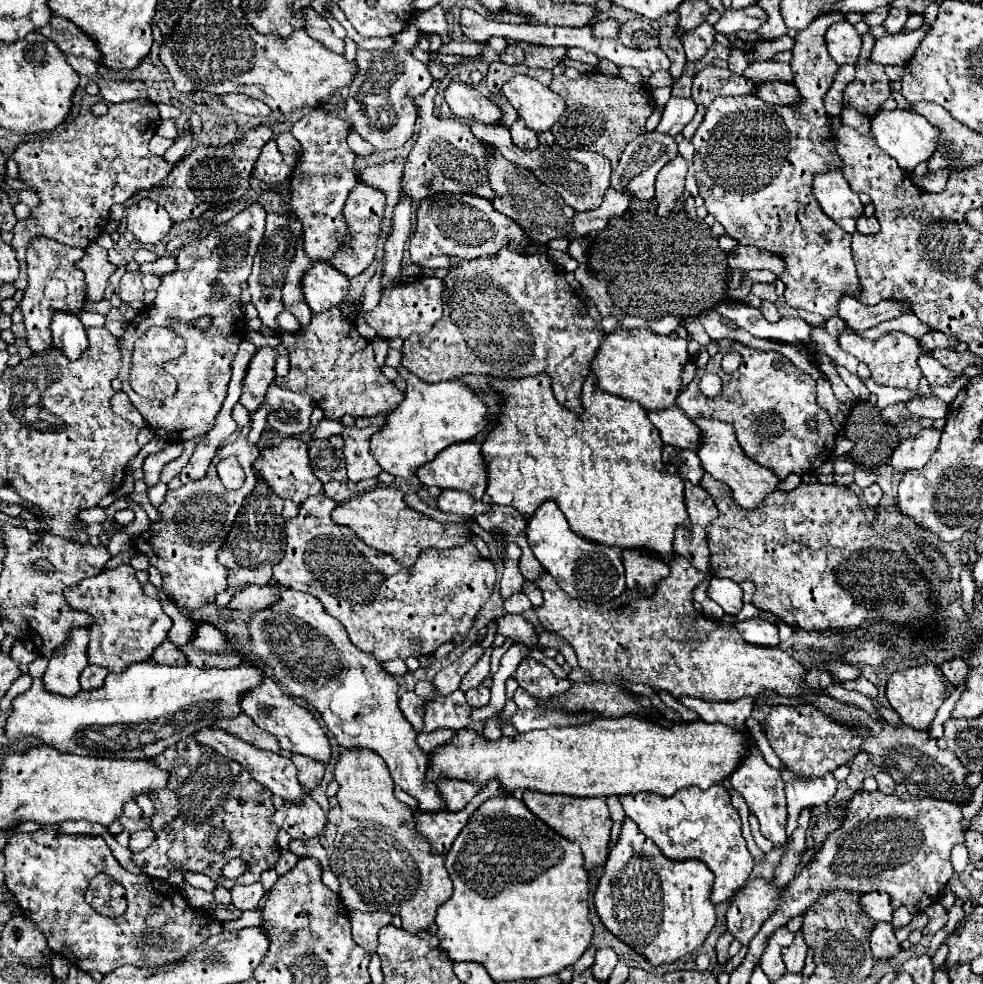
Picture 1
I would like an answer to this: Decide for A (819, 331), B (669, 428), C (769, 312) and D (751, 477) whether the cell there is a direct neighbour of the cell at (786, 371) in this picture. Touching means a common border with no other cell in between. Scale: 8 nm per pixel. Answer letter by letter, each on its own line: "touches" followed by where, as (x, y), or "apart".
A: apart
B: touches (680, 408)
C: apart
D: touches (741, 446)

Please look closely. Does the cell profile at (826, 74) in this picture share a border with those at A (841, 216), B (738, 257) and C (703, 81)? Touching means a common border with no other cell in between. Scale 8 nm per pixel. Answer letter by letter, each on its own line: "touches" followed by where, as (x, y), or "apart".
A: touches (820, 205)
B: touches (768, 252)
C: touches (710, 105)

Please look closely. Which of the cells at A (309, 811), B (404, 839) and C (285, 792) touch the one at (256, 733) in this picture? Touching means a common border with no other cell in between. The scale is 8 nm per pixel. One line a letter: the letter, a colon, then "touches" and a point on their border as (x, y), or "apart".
A: apart
B: apart
C: touches (245, 740)

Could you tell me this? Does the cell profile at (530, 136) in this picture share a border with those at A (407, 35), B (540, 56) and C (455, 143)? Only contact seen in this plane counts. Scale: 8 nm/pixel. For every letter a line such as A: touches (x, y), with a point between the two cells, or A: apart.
A: apart
B: apart
C: apart

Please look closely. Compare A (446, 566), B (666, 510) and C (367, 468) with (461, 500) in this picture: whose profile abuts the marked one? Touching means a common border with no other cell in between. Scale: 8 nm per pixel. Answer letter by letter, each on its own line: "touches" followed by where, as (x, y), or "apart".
A: apart
B: touches (486, 503)
C: apart

